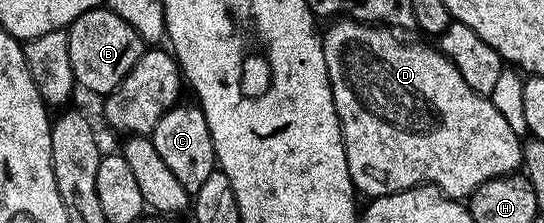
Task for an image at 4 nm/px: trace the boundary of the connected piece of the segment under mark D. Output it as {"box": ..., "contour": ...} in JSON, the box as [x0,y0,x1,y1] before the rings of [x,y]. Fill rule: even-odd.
{"box":[322,19,522,199],"contour":[[[339,19],[328,25],[331,26],[327,33],[325,29],[322,34],[325,67],[335,110],[343,126],[349,175],[360,194],[368,193],[368,198],[374,199],[428,185],[452,199],[467,199],[481,183],[514,174],[522,166],[521,137],[509,127],[490,96],[473,91],[438,48],[406,45],[395,38],[398,36],[390,28],[361,21]],[[427,105],[435,112],[435,122],[428,129]]]}

